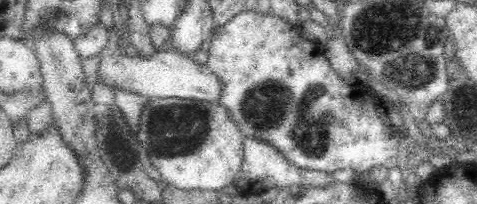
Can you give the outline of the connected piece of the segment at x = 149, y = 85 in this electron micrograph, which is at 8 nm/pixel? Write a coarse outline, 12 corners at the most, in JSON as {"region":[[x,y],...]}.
{"region":[[107,36],[100,80],[145,97],[217,103],[224,81],[166,47],[150,57]]}

